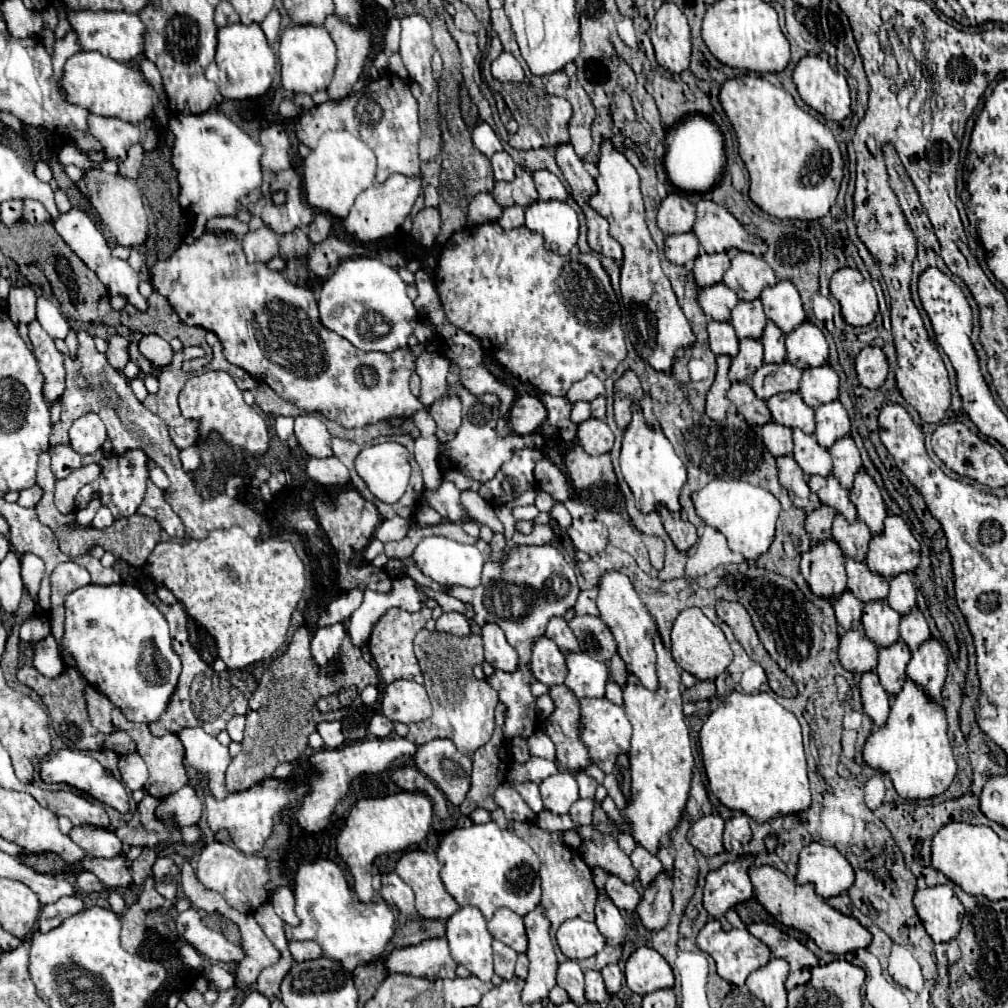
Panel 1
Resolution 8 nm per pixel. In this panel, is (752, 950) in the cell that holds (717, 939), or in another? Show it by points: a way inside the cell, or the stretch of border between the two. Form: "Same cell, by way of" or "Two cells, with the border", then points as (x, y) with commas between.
Same cell, by way of (750, 945)

